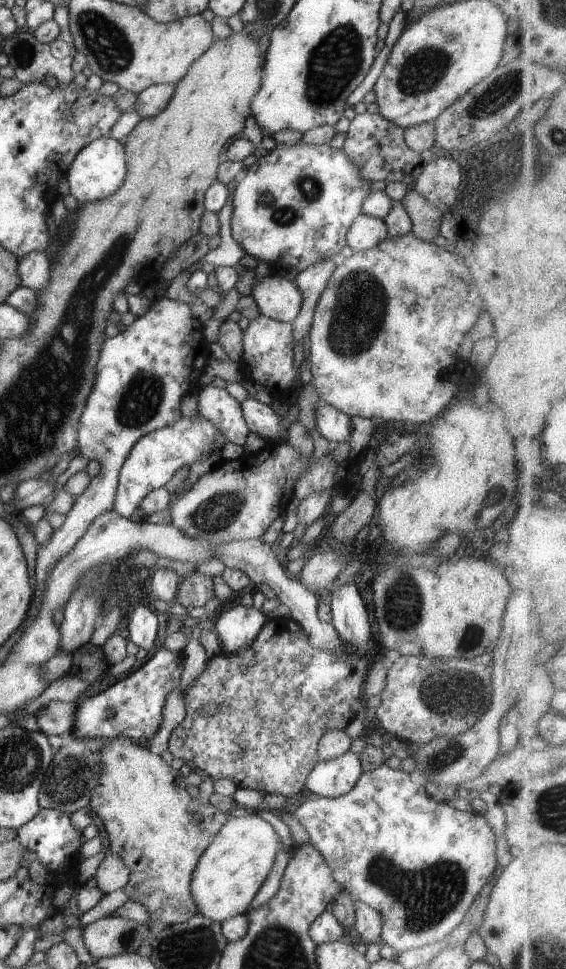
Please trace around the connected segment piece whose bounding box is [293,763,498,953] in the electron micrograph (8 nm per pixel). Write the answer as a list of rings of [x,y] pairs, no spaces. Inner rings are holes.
[[[384,763],[373,770],[362,772],[353,788],[350,788],[349,792],[341,796],[335,798],[309,797],[308,800],[301,802],[295,808],[293,816],[305,828],[309,835],[308,842],[317,849],[317,852],[321,854],[323,860],[328,864],[335,882],[350,894],[353,901],[363,901],[381,915],[381,942],[394,948],[397,953],[425,946],[426,944],[431,945],[432,942],[437,942],[443,936],[447,936],[463,920],[465,912],[471,906],[471,902],[473,902],[473,898],[477,896],[479,890],[485,884],[491,882],[498,871],[494,843],[497,830],[496,823],[485,819],[483,815],[454,809],[448,806],[445,801],[435,801],[427,794],[424,786],[420,786],[409,779],[409,773],[405,773],[400,769],[391,769]]]

